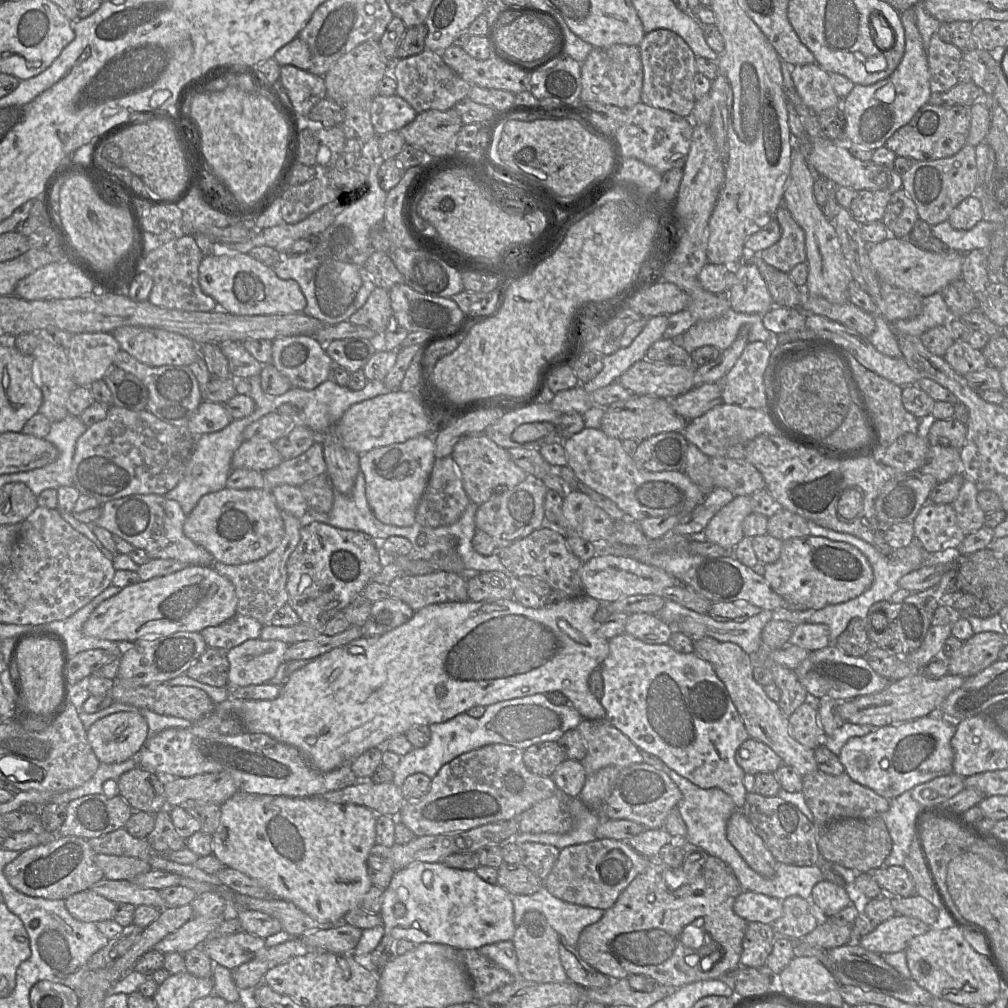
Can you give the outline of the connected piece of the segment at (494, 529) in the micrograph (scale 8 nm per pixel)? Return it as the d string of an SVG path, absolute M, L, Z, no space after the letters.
M527 475L521 483L501 494L491 496L488 501L478 506L475 514L476 530L481 530L492 538L495 550L528 536L545 524L544 499L548 490L541 479Z

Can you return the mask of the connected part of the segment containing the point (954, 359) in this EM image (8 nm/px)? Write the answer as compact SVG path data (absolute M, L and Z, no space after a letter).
M954 341L943 358L955 372L962 376L988 365L982 351L973 348L967 341Z

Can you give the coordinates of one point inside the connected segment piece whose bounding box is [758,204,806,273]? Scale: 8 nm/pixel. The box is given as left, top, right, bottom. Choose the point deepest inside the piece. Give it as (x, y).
(790, 250)

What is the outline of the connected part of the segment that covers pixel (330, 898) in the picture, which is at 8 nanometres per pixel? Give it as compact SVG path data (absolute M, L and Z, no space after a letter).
M238 791L225 801L221 808L221 820L217 830L212 834L213 851L224 866L234 868L249 877L256 879L260 884L268 888L275 898L292 902L314 920L323 924L337 925L342 922L344 915L351 909L360 907L364 895L372 887L371 879L367 871L367 858L376 837L376 813L371 809L355 804L339 804L329 802L322 797L288 797L248 794Z

